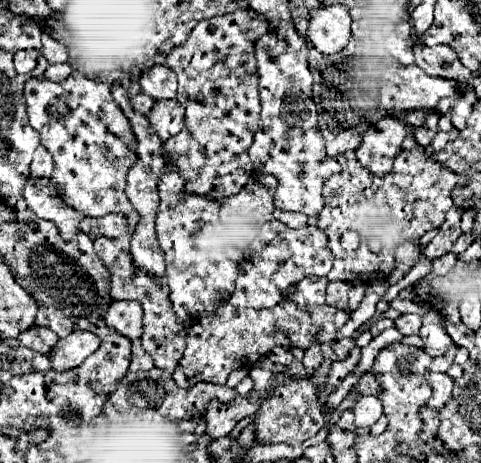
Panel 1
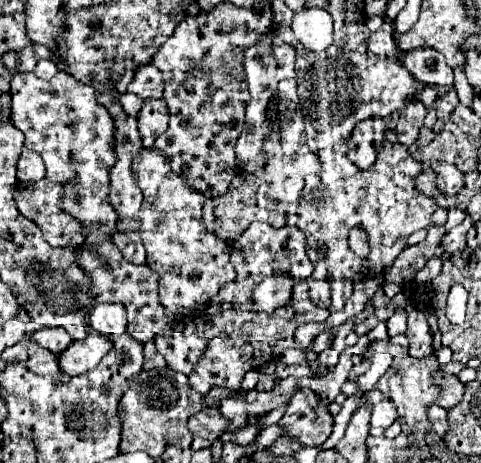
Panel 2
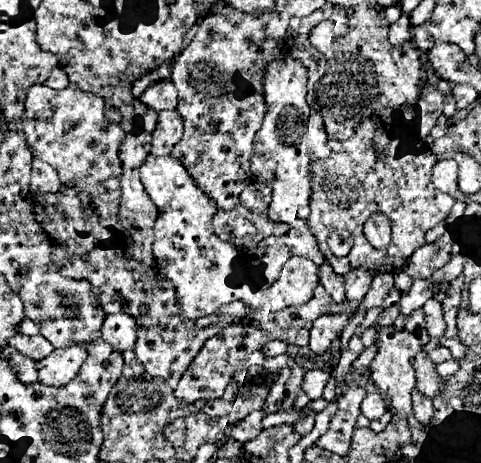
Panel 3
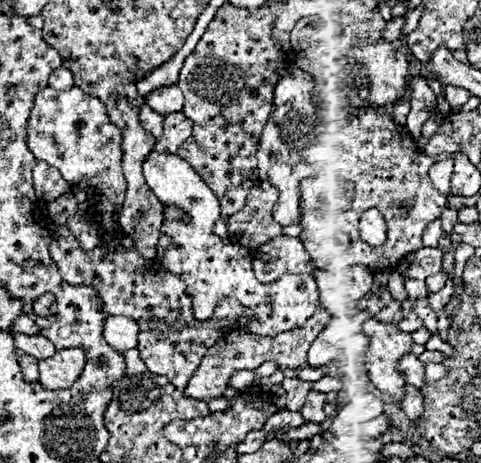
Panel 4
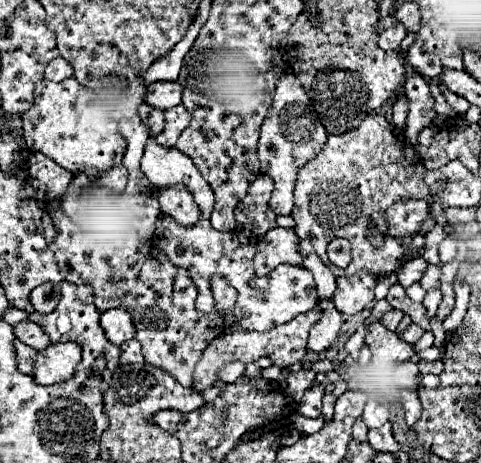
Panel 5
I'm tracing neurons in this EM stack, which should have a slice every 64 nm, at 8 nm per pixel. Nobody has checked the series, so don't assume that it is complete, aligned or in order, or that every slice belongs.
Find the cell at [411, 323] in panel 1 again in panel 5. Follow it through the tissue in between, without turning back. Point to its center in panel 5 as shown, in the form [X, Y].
[411, 335]

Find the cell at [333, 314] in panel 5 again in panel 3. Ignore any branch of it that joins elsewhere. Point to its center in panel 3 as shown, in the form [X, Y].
[327, 328]

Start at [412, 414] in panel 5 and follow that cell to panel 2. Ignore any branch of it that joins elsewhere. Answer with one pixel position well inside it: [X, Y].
[439, 417]

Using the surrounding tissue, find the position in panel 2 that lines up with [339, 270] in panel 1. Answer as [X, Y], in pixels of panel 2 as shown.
[324, 269]

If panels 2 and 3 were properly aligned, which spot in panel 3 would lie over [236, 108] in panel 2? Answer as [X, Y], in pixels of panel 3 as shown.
[248, 118]

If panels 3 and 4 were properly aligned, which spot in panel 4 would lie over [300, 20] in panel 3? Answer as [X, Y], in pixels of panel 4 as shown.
[306, 20]

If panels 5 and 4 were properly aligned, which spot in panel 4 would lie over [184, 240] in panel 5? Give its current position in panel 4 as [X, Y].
[185, 249]

